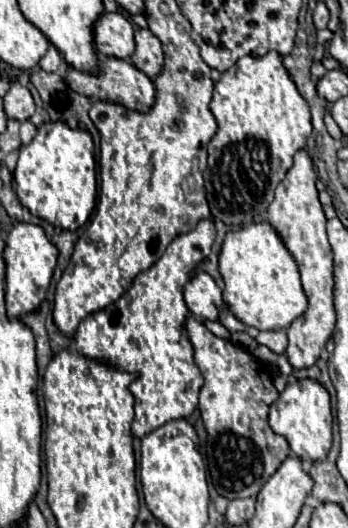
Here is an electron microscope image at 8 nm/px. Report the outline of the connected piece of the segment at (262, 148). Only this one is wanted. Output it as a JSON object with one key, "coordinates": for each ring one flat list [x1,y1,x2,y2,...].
{"coordinates":[[268,51,266,55,244,55,236,61,236,65,220,75,220,81,214,85,210,111,218,123,218,131,208,143,208,167,204,171,206,197,212,217,224,221,226,225,254,223,274,199,274,189,292,167,294,153,306,147,308,135,312,133,308,103,288,77,280,53]]}

